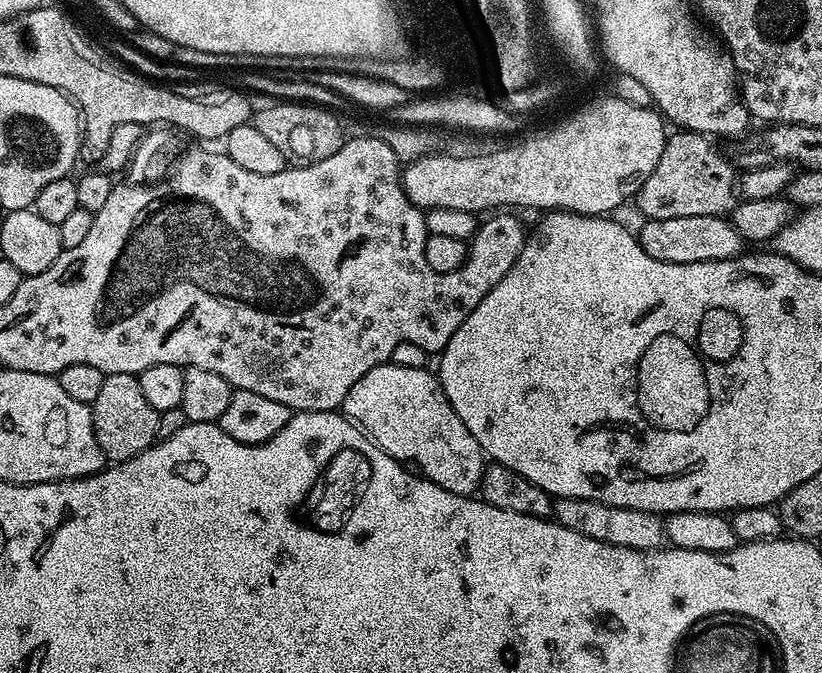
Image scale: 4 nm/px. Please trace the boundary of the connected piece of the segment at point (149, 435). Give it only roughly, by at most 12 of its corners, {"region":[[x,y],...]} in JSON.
{"region":[[105,375],[90,407],[109,461],[157,443],[136,376]]}

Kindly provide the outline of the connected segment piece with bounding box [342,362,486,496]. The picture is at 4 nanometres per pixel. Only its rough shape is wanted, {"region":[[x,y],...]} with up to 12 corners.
{"region":[[374,366],[343,415],[472,496],[484,451],[428,368]]}

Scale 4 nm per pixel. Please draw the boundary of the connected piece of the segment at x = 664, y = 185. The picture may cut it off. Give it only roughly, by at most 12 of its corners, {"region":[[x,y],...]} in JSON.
{"region":[[676,130],[636,191],[641,217],[724,216],[731,159]]}

